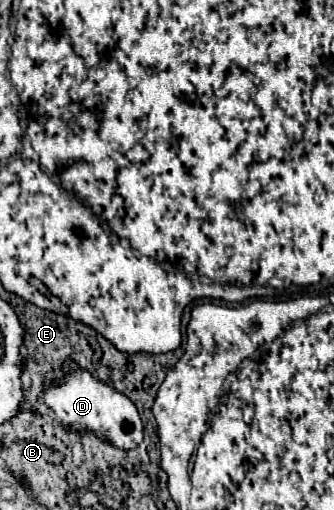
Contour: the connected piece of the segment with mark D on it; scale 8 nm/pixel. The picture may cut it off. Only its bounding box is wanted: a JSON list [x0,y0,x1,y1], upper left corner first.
[44,364,144,448]

